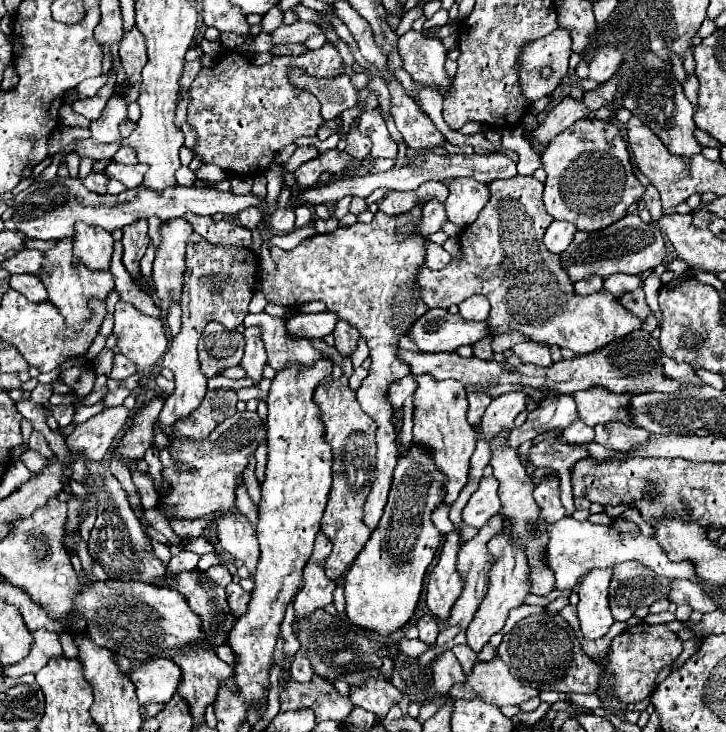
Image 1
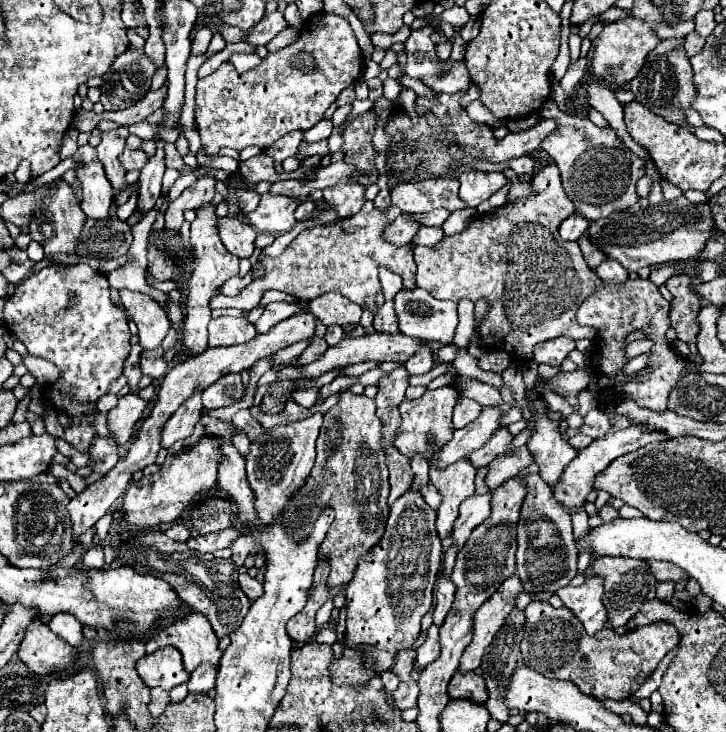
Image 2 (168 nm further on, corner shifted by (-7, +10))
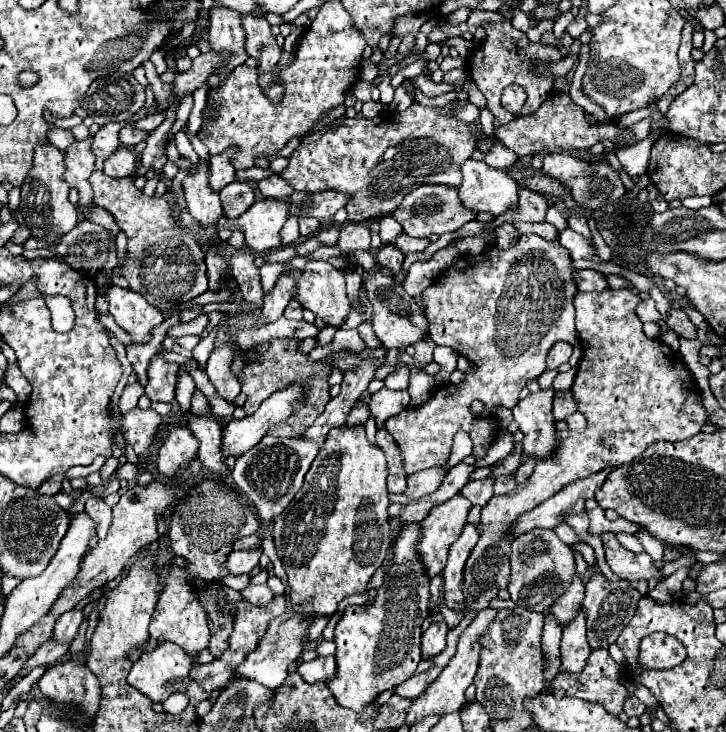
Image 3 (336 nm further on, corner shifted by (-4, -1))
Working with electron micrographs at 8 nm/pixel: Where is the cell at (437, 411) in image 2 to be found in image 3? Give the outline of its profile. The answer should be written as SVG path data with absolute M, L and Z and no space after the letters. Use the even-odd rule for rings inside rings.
M524 234L518 238L518 242L506 250L500 250L498 246L492 246L484 250L478 256L464 254L460 256L442 276L438 276L424 292L422 300L426 304L426 318L430 322L430 338L440 346L450 346L464 358L468 358L474 364L474 374L466 376L460 386L450 384L444 388L444 392L436 391L432 398L422 404L420 408L406 408L398 416L388 418L388 432L396 440L400 452L402 452L402 464L408 476L432 468L432 466L444 466L450 456L452 448L452 436L458 430L466 430L474 442L474 454L482 458L486 454L486 448L496 438L498 430L488 428L488 422L482 422L484 418L490 418L492 406L506 406L512 408L518 402L520 390L526 386L530 378L538 378L546 370L546 354L556 342L568 342L572 346L578 346L578 334L574 332L574 296L578 292L578 286L574 282L576 268L572 266L572 258L568 256L568 250L560 242L546 240L536 234ZM472 400L480 400L486 404L486 414L480 418L470 412Z

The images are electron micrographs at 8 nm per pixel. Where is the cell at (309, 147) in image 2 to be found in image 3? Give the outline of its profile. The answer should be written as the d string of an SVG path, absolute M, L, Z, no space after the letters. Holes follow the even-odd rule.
M404 80L401 86L413 98L408 110L400 114L384 112L372 120L356 114L354 118L344 118L332 132L314 132L292 152L290 164L280 176L294 190L324 192L326 188L354 196L346 206L350 222L392 214L402 198L420 184L458 188L462 184L460 168L476 152L476 136L484 134L482 124L476 122L476 128L468 128L468 124L460 124L456 116L448 116L448 112L444 112L446 106L434 108L418 104L410 80ZM324 134L330 136L324 140ZM384 134L390 134L390 140Z

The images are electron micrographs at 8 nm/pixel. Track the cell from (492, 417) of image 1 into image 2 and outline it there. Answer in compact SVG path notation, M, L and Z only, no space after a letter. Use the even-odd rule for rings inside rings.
M483 407L481 415L473 423L469 423L463 429L457 429L453 433L453 439L441 447L433 465L437 469L445 469L447 465L453 465L455 461L467 457L471 451L479 449L483 443L489 441L491 433L495 429L499 429L501 415L503 415L503 411L497 407Z

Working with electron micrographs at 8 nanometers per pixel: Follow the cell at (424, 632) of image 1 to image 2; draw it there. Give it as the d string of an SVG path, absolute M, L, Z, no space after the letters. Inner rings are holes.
M429 627L427 641L417 649L417 659L415 665L429 665L439 657L439 627Z

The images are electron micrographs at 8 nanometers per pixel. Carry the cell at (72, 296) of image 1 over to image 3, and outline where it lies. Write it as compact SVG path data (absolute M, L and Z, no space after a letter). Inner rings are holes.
M38 146L34 150L34 168L20 190L22 190L20 216L22 222L30 228L32 238L54 244L78 224L78 210L68 200L70 186L64 180L64 154L56 146Z

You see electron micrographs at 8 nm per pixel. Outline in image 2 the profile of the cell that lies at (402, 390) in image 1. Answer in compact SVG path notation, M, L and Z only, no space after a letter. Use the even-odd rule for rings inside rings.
M419 349L407 363L405 363L405 369L413 375L419 375L419 373L429 373L431 367L433 367L433 351L431 349Z

